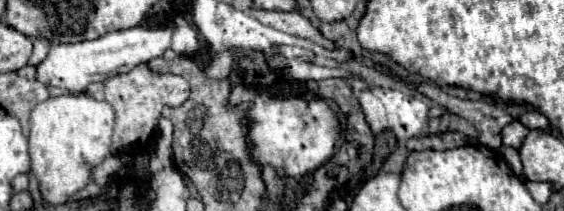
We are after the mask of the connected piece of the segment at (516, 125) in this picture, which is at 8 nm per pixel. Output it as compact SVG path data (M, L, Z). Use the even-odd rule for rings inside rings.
M514 121L502 129L502 145L512 147L512 149L520 149L526 133L528 133L528 129L520 121Z

